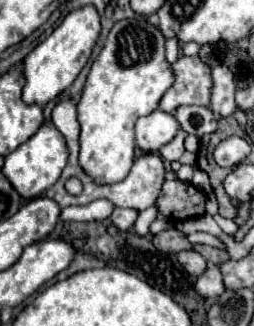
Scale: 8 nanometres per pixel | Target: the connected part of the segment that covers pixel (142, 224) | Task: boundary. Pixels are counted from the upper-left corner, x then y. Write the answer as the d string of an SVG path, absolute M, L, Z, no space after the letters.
M154 207L144 209L144 211L138 215L138 221L136 221L136 225L134 225L136 233L142 235L142 237L146 237L146 235L148 235L148 229L150 229L150 223L156 219L156 215L158 215L158 211L156 211Z

